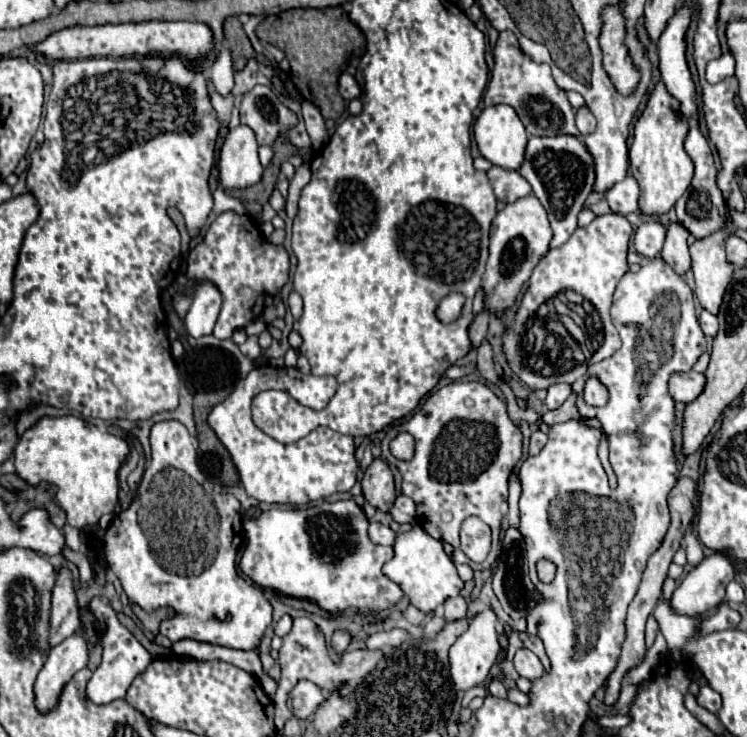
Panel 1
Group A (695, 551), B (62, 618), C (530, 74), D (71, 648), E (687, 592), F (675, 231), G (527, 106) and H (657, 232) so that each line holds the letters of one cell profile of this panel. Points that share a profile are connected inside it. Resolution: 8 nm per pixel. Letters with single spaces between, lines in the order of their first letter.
A
B
C G
D
E
F
H

